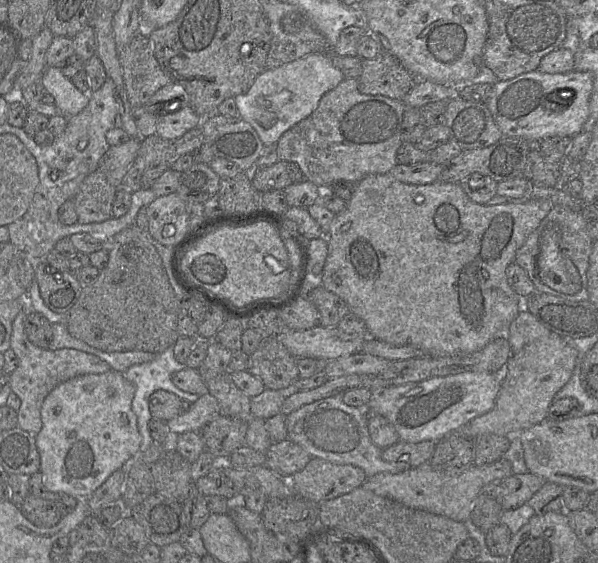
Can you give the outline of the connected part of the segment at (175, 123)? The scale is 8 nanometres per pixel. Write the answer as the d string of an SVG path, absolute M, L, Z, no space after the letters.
M183 105L177 112L157 117L156 135L174 142L189 130L199 127L202 119L189 105Z

